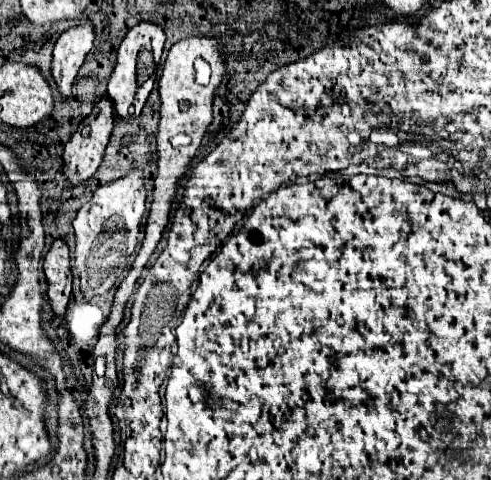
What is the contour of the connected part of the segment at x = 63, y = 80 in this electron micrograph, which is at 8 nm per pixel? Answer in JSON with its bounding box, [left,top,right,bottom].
[53,21,95,97]

